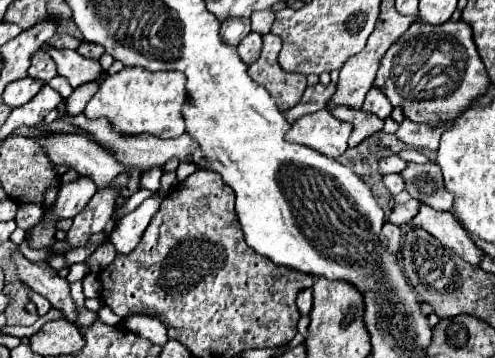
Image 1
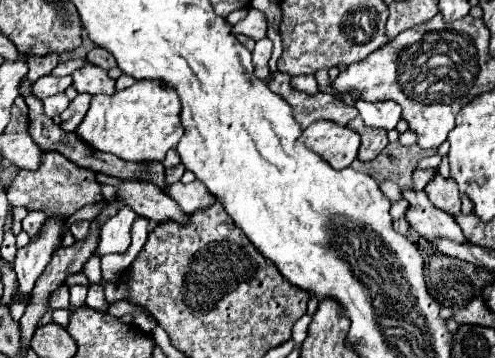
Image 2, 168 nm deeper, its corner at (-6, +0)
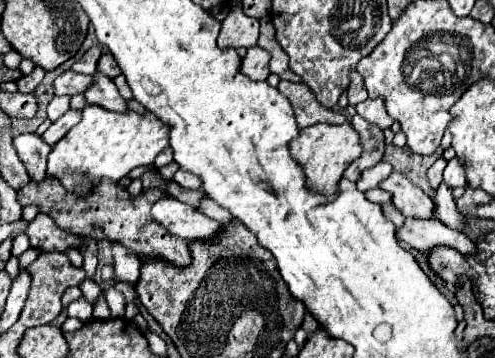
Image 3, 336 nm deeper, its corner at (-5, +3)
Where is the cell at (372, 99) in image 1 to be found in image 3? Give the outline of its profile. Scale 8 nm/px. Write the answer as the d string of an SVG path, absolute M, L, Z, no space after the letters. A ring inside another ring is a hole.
M367 98L365 102L357 104L355 108L357 108L357 114L361 114L367 122L377 124L381 130L391 128L391 124L393 124L393 118L387 114L387 110L385 110L385 102L383 102L381 98L375 98L375 100Z

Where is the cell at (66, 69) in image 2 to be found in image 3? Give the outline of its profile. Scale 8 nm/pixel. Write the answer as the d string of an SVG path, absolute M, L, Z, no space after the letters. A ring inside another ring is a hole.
M93 46L89 52L85 52L81 56L81 60L77 60L71 70L73 72L79 72L79 74L95 74L95 66L99 62L99 58L105 54L107 50L103 46Z

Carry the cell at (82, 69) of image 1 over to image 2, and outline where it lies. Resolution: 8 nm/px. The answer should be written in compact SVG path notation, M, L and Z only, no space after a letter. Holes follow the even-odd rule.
M86 63L86 67L74 71L72 79L78 93L90 93L90 95L114 93L114 79L108 77L108 71L104 71L102 67L94 67L92 63Z

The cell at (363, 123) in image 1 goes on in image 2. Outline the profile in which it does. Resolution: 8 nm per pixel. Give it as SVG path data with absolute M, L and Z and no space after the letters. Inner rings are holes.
M350 121L348 127L362 137L362 145L358 151L358 159L362 161L374 159L388 145L386 129L372 129L372 127L366 127L362 121Z

